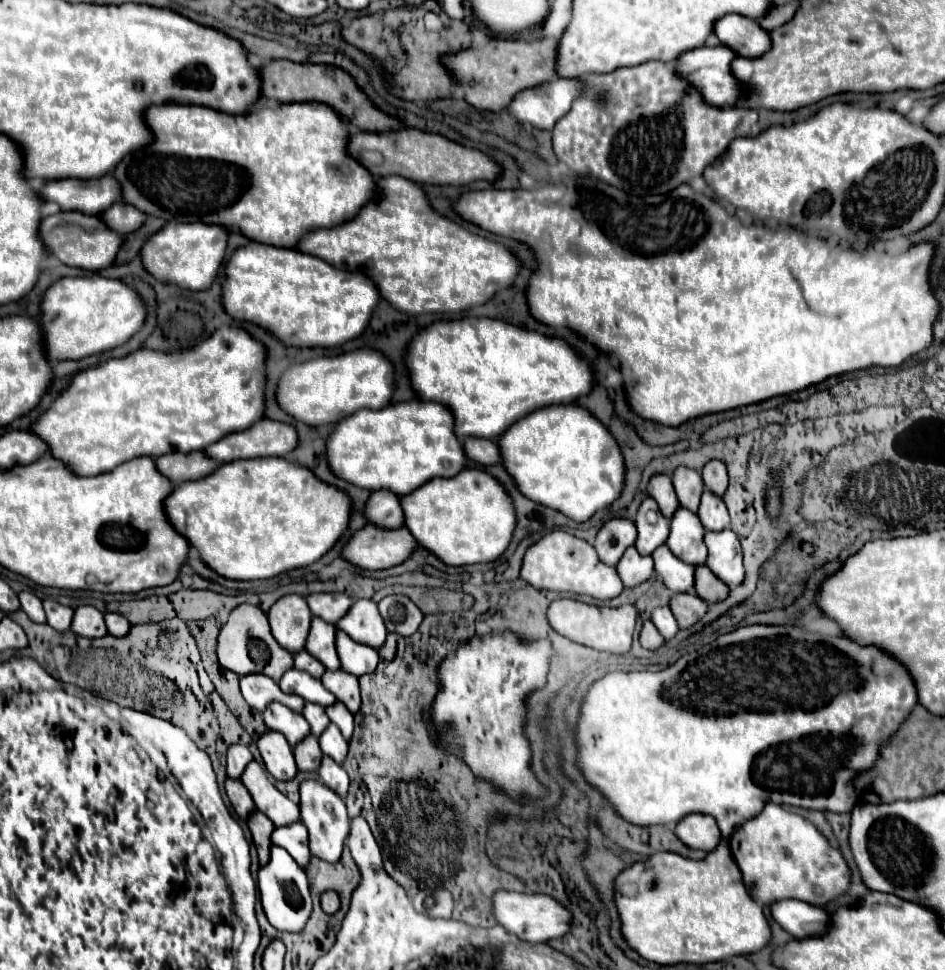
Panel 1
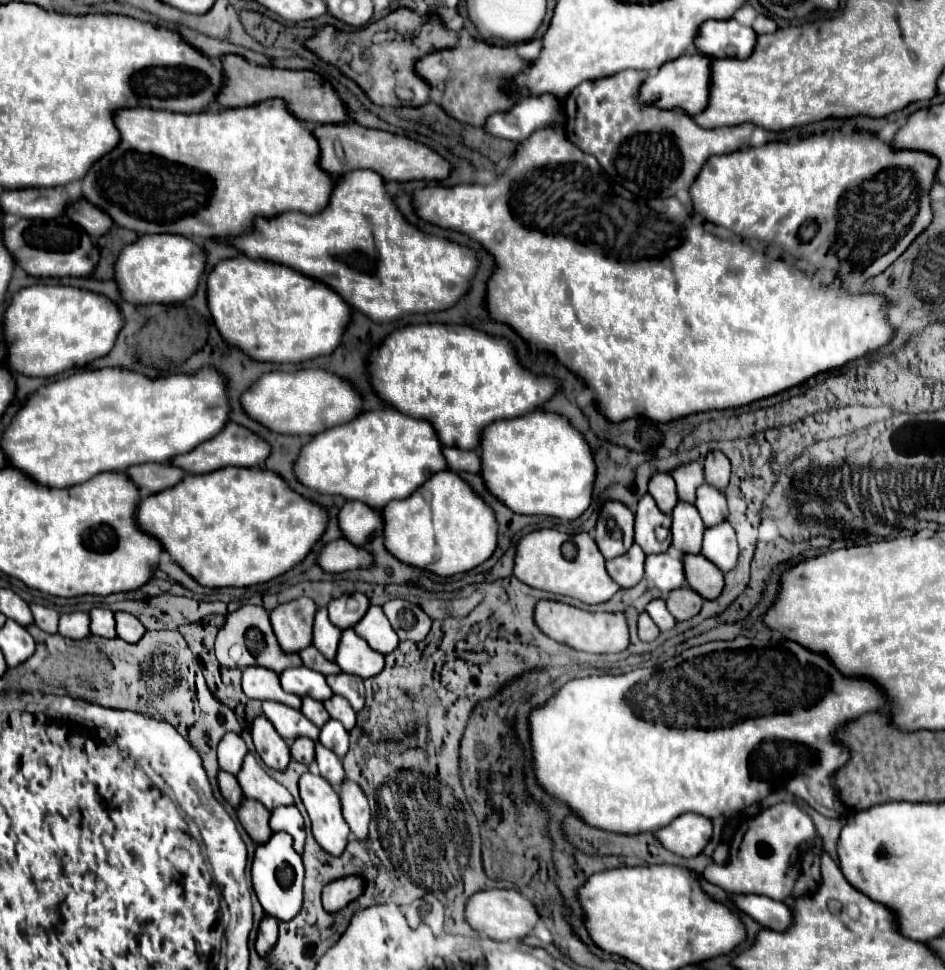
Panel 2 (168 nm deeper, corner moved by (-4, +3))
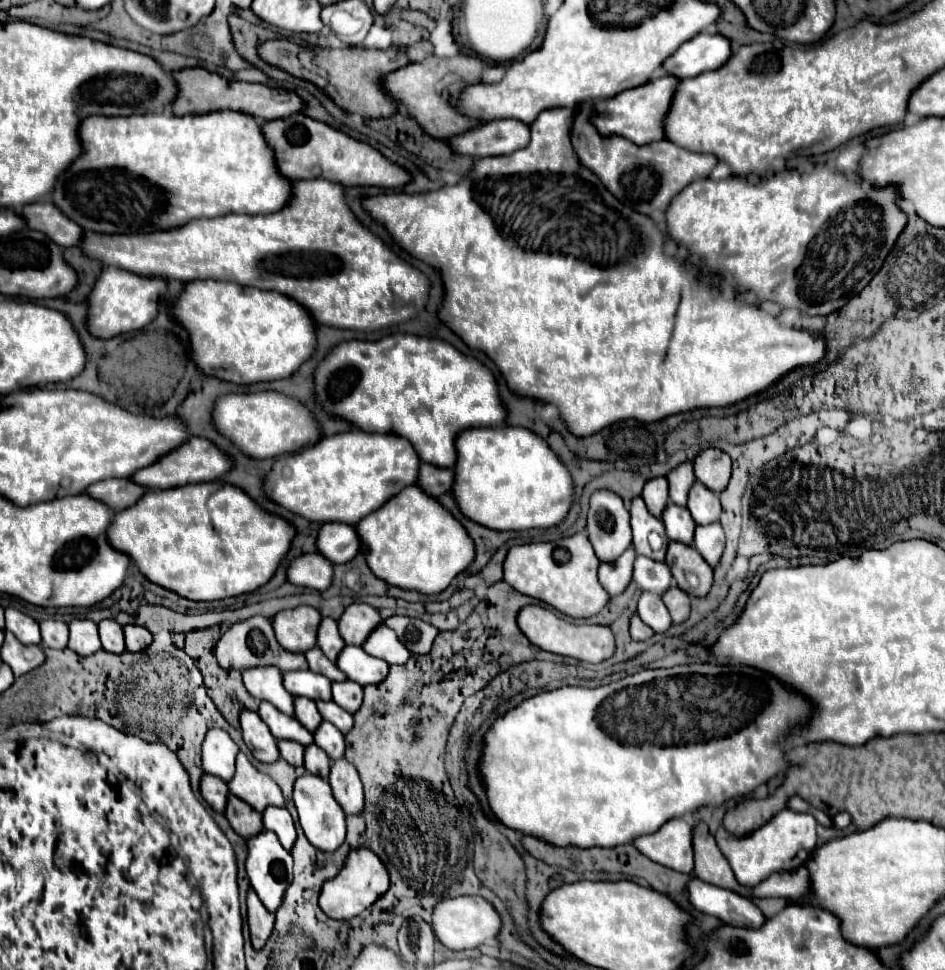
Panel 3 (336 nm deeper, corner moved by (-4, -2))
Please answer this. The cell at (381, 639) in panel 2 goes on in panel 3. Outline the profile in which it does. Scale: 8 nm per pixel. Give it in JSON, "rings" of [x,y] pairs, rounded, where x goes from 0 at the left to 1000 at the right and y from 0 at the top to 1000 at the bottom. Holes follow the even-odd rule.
{"rings":[[[402,642],[402,644],[392,653],[392,657],[389,657],[387,663],[383,665],[383,669],[385,669],[389,675],[408,681],[411,686],[417,686],[417,684],[425,686],[425,684],[430,684],[430,681],[434,679],[434,675],[436,675],[436,673],[421,661],[419,653],[413,651],[413,646],[408,646],[406,642]]]}

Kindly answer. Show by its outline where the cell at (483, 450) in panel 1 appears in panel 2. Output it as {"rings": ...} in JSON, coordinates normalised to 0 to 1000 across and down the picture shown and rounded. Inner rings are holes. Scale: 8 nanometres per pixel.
{"rings":[[[470,462],[468,464],[470,474],[472,474],[472,485],[476,487],[497,487],[504,489],[508,487],[508,472],[504,464],[485,464],[485,462]]]}

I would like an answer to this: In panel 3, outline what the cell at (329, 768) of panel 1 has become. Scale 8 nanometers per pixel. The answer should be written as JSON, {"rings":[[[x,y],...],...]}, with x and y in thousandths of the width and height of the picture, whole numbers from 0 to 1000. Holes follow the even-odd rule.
{"rings":[[[326,768],[326,770],[324,770],[322,785],[324,785],[322,791],[324,791],[326,797],[347,803],[347,797],[349,797],[349,782],[347,782],[347,778],[345,778],[337,768]]]}

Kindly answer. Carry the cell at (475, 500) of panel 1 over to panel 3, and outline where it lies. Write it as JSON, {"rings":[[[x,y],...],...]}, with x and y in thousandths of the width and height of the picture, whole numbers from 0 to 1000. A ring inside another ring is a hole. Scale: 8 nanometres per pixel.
{"rings":[[[428,502],[417,514],[383,535],[377,545],[387,564],[387,578],[394,591],[425,607],[440,607],[453,613],[466,611],[504,574],[504,560],[491,541],[463,514],[447,510],[442,502]]]}

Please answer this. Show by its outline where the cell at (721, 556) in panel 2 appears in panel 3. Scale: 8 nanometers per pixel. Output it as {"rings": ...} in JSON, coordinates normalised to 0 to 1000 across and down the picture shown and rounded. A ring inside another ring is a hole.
{"rings":[[[751,539],[751,541],[737,543],[734,566],[745,574],[745,578],[751,585],[758,585],[762,580],[766,564],[768,564],[768,552],[766,552],[762,539]]]}

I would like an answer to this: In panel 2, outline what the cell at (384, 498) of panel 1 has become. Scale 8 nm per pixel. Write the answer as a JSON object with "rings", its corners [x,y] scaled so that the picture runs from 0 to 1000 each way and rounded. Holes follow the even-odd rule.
{"rings":[[[366,518],[358,528],[358,542],[368,559],[385,563],[392,553],[404,548],[402,526],[387,526],[387,522],[379,522],[379,518]]]}

